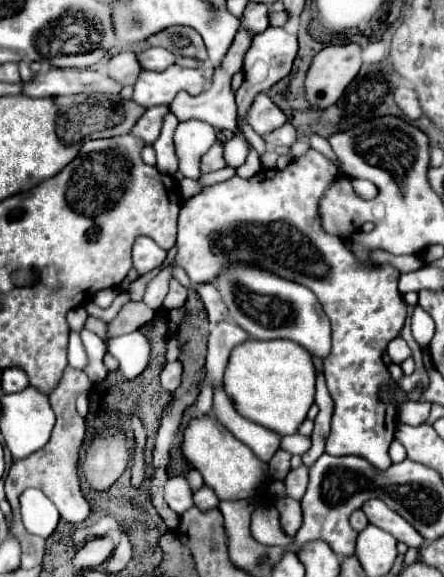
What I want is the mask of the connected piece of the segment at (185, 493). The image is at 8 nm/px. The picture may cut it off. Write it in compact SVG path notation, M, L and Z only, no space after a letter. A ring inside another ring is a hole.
M169 477L167 479L167 483L163 487L163 499L179 515L193 505L193 493L189 491L189 485L183 477Z

